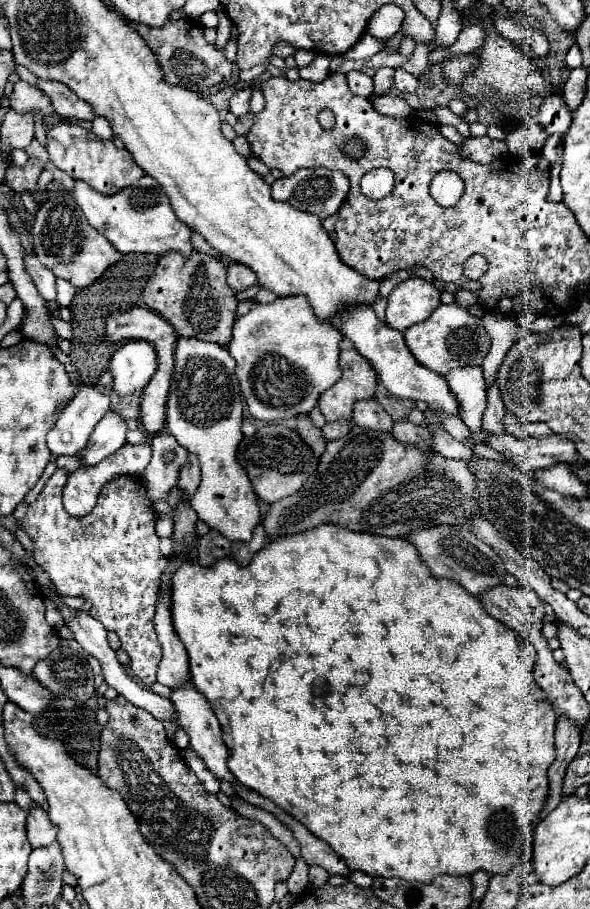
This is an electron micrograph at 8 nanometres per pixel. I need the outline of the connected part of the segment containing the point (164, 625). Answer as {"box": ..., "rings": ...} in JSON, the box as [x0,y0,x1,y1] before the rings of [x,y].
{"box":[154,595,190,689],"rings":[[[160,595],[156,617],[154,617],[156,633],[164,649],[164,657],[158,665],[158,681],[162,685],[180,689],[190,681],[190,667],[188,667],[188,653],[180,639],[174,633],[172,617],[170,617],[170,595]]]}

